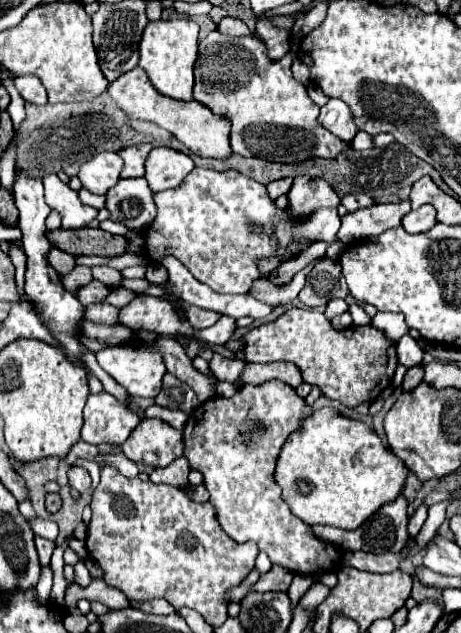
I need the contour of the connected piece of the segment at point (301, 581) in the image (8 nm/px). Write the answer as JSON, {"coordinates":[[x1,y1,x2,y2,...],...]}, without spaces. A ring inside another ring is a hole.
{"coordinates":[[294,574,292,583,288,589,288,596,291,600,292,613,297,605,297,602,300,600,301,596,311,587,314,583,312,576,307,576,305,574]]}

